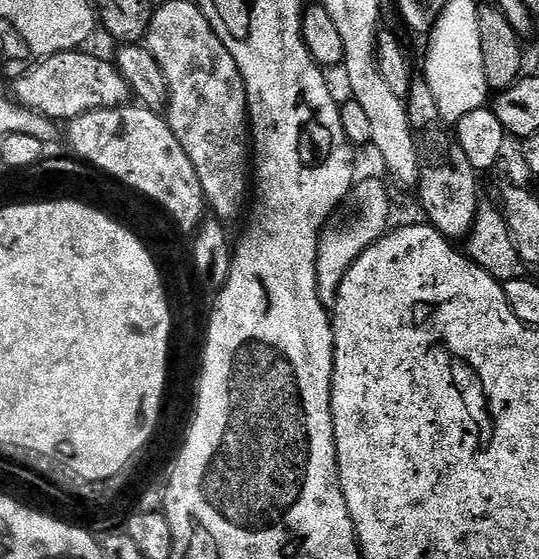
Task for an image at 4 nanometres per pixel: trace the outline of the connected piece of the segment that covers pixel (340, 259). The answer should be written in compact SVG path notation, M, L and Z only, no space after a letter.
M360 179L353 192L353 200L359 203L359 213L356 214L355 220L349 221L344 228L339 228L336 232L328 231L319 241L319 297L328 306L334 305L335 296L339 293L348 268L353 266L353 262L357 262L357 258L361 258L365 250L369 250L369 246L373 246L389 231L387 223L391 220L391 196L381 181Z

